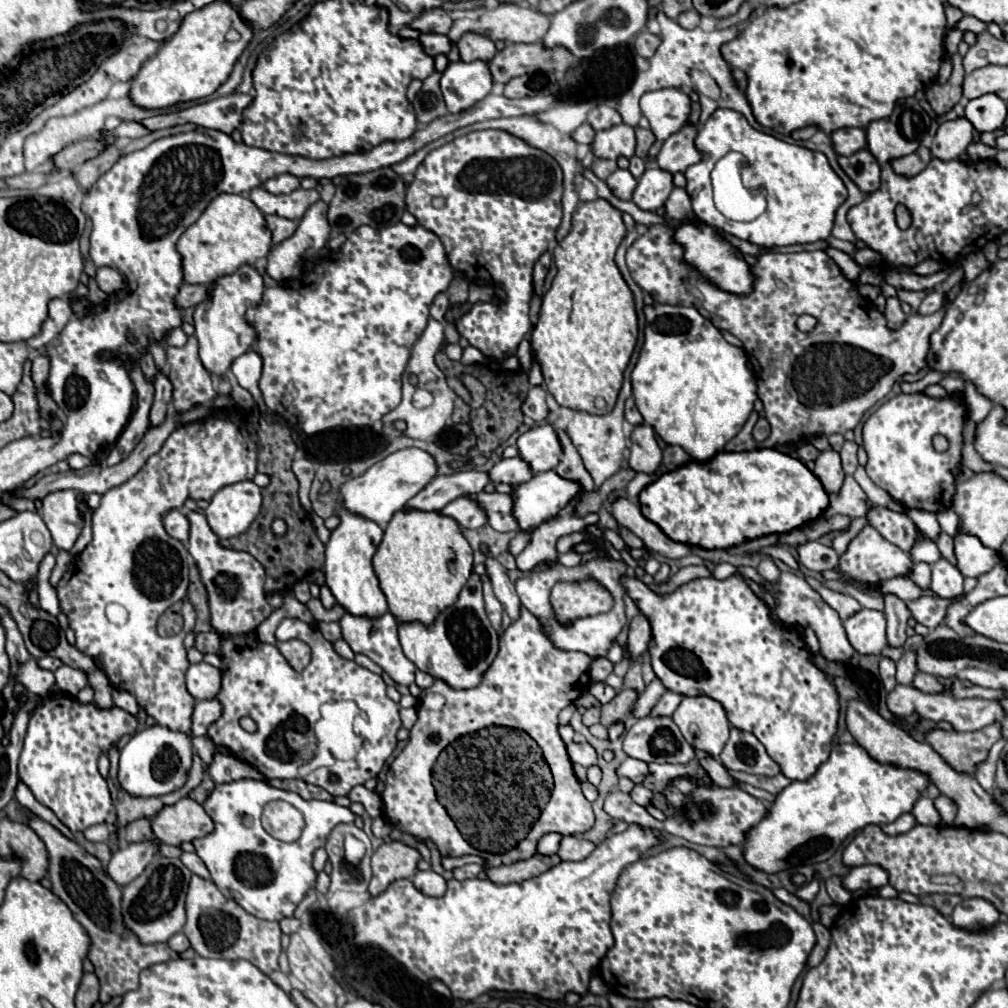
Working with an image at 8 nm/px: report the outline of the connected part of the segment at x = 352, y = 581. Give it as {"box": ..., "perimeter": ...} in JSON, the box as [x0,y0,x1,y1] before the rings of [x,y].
{"box":[324,507,388,617],"perimeter":[[[344,507],[336,509],[336,517],[340,519],[338,527],[330,533],[326,543],[326,561],[324,561],[324,575],[326,585],[330,587],[336,601],[352,615],[366,615],[366,617],[380,617],[388,611],[386,597],[380,589],[378,577],[372,569],[372,555],[382,541],[382,527],[358,513],[352,513]]]}

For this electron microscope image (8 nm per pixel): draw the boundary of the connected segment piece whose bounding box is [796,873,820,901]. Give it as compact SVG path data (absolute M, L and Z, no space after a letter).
M815 873L812 881L806 883L806 885L802 885L802 887L796 891L796 895L798 895L800 899L804 899L804 901L814 901L816 893L819 892L819 879L818 873Z

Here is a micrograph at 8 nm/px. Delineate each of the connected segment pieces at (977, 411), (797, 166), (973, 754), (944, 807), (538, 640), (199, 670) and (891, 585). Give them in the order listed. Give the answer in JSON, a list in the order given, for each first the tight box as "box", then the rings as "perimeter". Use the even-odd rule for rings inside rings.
[{"box":[964,383,992,423],"perimeter":[[[966,383],[966,389],[964,389],[964,401],[968,405],[968,417],[974,421],[974,423],[982,423],[986,419],[986,415],[990,413],[992,409],[992,403],[988,397],[980,395],[974,387],[974,383]]]},{"box":[686,109,846,247],"perimeter":[[[718,109],[698,131],[696,147],[708,153],[706,159],[686,169],[686,191],[692,199],[694,213],[708,225],[714,225],[738,239],[750,241],[762,247],[782,247],[782,245],[804,245],[820,239],[828,239],[832,233],[832,223],[838,207],[846,199],[846,185],[834,173],[824,153],[810,151],[800,145],[790,145],[774,135],[762,133],[754,129],[744,115],[738,111]],[[730,151],[738,151],[744,155],[742,179],[746,187],[758,195],[766,193],[766,211],[754,221],[740,223],[726,219],[716,207],[712,197],[712,179],[710,173],[714,165]]]},{"box":[926,725,1000,775],"perimeter":[[[1000,725],[986,727],[984,731],[960,733],[960,731],[942,731],[934,727],[926,733],[930,747],[958,773],[976,775],[976,765],[984,763],[990,747],[1000,739]]]},{"box":[934,795,956,825],"perimeter":[[[940,795],[938,799],[934,799],[934,807],[940,813],[940,819],[944,825],[954,825],[956,819],[956,803],[952,799],[948,799],[946,795]]]},{"box":[380,607,594,869],"perimeter":[[[520,607],[520,617],[514,623],[510,623],[510,627],[506,627],[500,635],[498,655],[494,663],[488,667],[488,671],[482,675],[478,687],[452,689],[446,681],[434,679],[430,691],[444,695],[446,705],[440,711],[426,711],[418,707],[418,721],[410,731],[408,745],[392,761],[388,769],[390,773],[386,773],[386,789],[380,793],[386,819],[390,823],[400,823],[408,833],[420,839],[432,839],[442,855],[480,855],[486,861],[486,869],[530,859],[538,849],[538,841],[548,833],[574,835],[590,831],[594,827],[594,811],[590,801],[582,793],[580,781],[572,771],[572,761],[568,757],[566,745],[558,733],[558,713],[586,691],[586,683],[590,681],[586,671],[590,663],[590,655],[554,649],[550,639],[540,631],[538,619],[526,607]],[[490,725],[524,729],[540,745],[544,759],[554,775],[554,789],[542,815],[538,817],[526,839],[504,855],[482,853],[470,847],[456,829],[454,821],[448,817],[446,809],[442,809],[442,805],[438,803],[432,785],[432,765],[438,759],[440,751],[456,737],[474,733]]]},{"box":[186,663,222,699],"perimeter":[[[208,663],[190,665],[186,671],[188,693],[196,699],[214,699],[220,691],[220,677],[222,671]]]},{"box":[880,577,938,601],"perimeter":[[[896,577],[896,579],[888,579],[888,581],[882,581],[880,583],[880,591],[886,593],[886,595],[896,595],[904,601],[914,601],[922,595],[928,595],[928,597],[938,597],[934,595],[930,589],[922,589],[918,587],[910,577]]]}]

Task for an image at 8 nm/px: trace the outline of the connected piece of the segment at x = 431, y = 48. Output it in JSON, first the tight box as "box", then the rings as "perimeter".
{"box":[420,33,452,57],"perimeter":[[[422,33],[420,37],[420,43],[424,43],[424,51],[428,51],[428,55],[436,57],[438,53],[448,53],[452,43],[446,35],[438,35],[438,33]]]}

